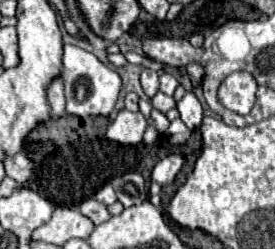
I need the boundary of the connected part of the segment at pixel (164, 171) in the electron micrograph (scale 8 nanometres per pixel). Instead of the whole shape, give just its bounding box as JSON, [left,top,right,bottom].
[151,155,183,187]

